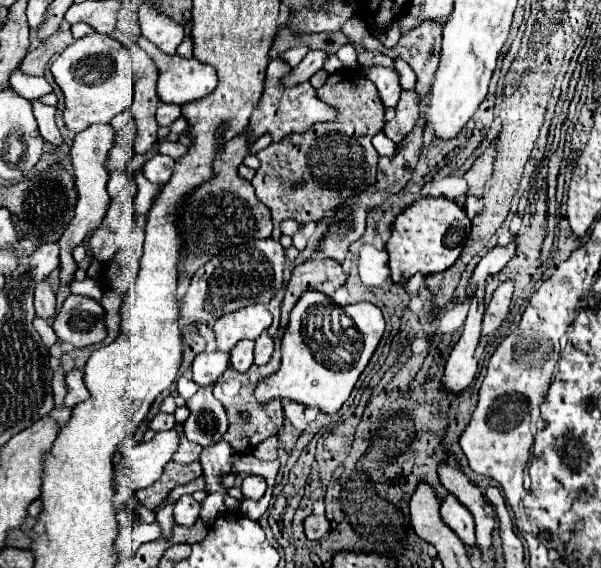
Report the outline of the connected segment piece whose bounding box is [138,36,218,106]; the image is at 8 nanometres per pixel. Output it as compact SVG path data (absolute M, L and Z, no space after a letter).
M138 38L138 46L142 50L148 52L148 56L154 60L154 64L158 66L158 96L162 102L170 102L170 104L186 104L186 102L192 102L192 100L198 100L198 98L204 98L206 94L210 94L214 88L216 88L216 70L210 66L210 64L204 64L200 60L196 60L194 56L192 58L182 58L178 54L174 56L164 56L164 52L160 52L152 42L148 42L146 38Z

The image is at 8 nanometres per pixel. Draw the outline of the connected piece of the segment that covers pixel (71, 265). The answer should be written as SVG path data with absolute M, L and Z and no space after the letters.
M94 124L92 128L86 128L84 132L76 134L74 144L72 144L72 166L74 166L74 180L76 180L76 192L78 192L78 204L76 204L76 214L68 228L64 230L64 236L60 238L60 284L70 284L76 272L76 262L72 258L72 250L84 242L84 238L96 230L110 206L110 196L108 196L108 170L106 170L106 160L108 152L114 144L114 130L110 124Z

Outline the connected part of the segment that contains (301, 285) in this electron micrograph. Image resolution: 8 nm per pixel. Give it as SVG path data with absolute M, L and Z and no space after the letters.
M314 256L308 262L296 266L286 284L286 296L284 296L284 304L282 304L282 322L280 324L282 326L288 324L288 314L302 292L320 290L320 292L332 296L334 290L338 286L342 286L344 282L346 282L346 274L338 260Z

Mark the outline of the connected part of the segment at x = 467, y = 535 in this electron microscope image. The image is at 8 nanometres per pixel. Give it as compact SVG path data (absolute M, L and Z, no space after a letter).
M446 494L446 496L442 498L440 514L442 514L442 520L448 524L448 528L452 528L452 530L456 532L456 536L458 536L466 546L476 544L472 514L468 512L468 508L464 508L464 506L460 504L460 500L456 500L454 496Z

